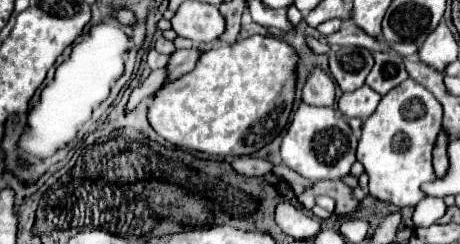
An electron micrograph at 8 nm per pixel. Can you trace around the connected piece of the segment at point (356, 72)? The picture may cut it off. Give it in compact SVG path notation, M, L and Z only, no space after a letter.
M340 47L336 53L330 53L330 73L342 91L362 87L372 65L372 53L362 47Z

